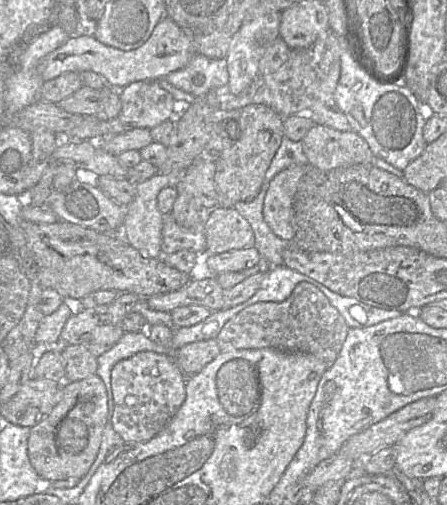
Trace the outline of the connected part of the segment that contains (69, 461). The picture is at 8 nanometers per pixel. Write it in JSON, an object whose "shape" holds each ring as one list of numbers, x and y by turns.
{"shape":[[97,374,75,382,64,382,57,404,42,421,31,427,28,438,29,460,41,478,42,484,66,480,71,477,82,479,88,473,98,455,107,423,107,390,103,380]]}

